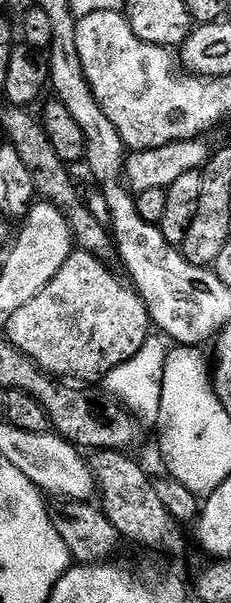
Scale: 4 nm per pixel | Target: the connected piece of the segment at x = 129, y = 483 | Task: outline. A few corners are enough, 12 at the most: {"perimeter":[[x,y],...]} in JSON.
{"perimeter":[[87,457],[100,508],[124,540],[167,555],[185,537],[144,469]]}

